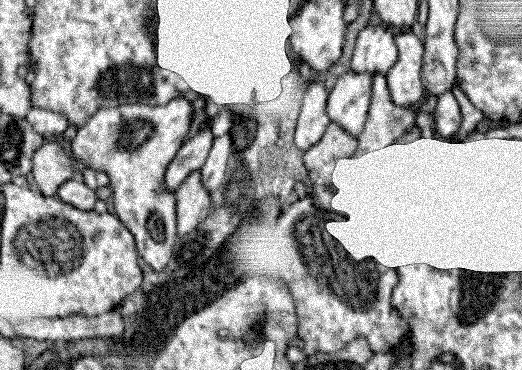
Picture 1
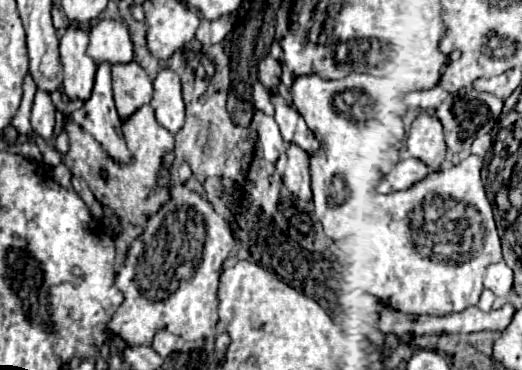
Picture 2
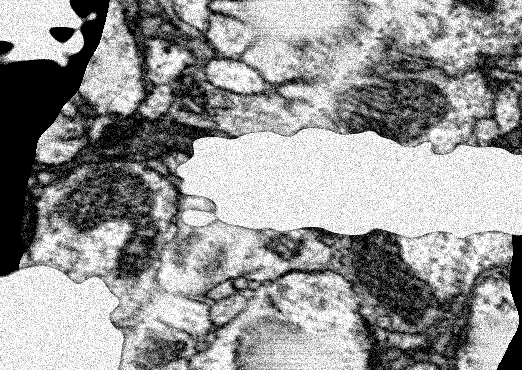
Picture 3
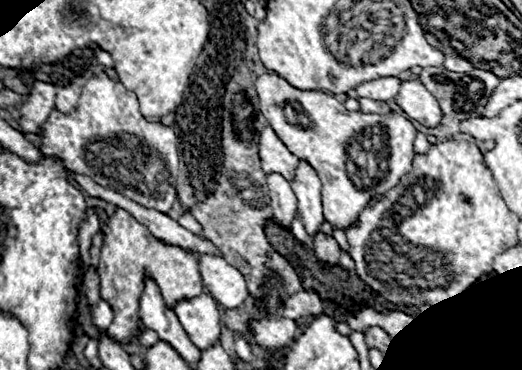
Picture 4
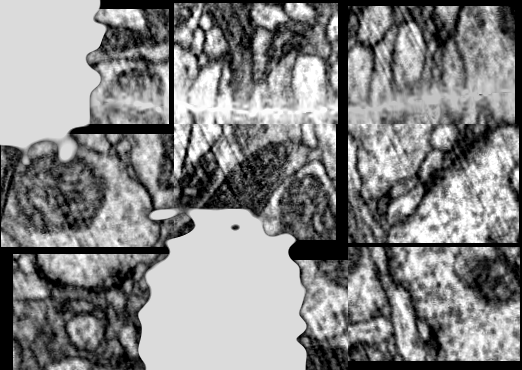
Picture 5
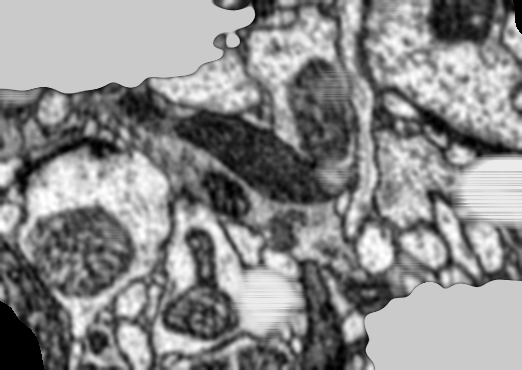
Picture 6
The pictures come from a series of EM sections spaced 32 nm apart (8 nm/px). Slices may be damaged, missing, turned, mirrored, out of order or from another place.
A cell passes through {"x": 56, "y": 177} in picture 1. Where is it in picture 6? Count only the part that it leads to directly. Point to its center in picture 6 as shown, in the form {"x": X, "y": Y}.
{"x": 136, "y": 344}

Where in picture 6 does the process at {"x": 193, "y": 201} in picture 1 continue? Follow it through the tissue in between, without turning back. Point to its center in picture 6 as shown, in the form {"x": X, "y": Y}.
{"x": 250, "y": 245}

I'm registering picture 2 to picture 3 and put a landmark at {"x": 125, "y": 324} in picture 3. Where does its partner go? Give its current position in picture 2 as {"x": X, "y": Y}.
{"x": 436, "y": 83}

